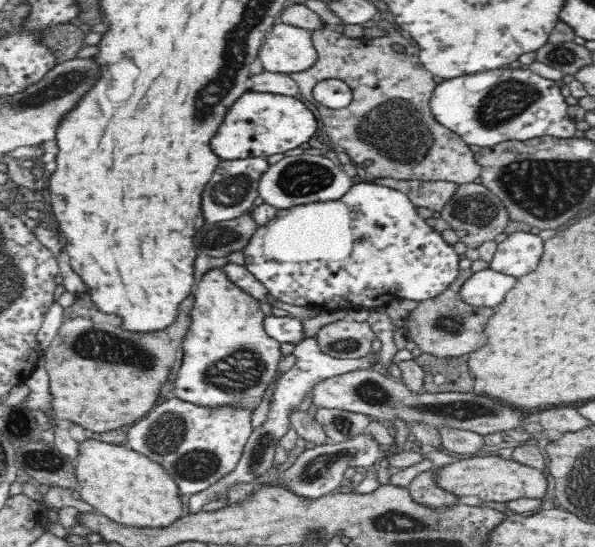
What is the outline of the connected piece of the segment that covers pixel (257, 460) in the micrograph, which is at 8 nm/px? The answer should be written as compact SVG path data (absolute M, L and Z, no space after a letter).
M315 337L305 339L303 343L299 343L292 354L296 359L295 364L289 371L284 373L276 383L265 425L261 428L252 429L241 459L231 473L227 473L225 477L221 477L219 481L216 481L213 485L207 487L207 489L199 493L194 493L189 497L190 514L201 511L203 505L212 500L227 499L227 489L234 483L250 482L253 485L254 479L263 475L263 473L274 465L274 455L276 454L277 446L279 446L279 440L293 427L291 426L291 422L289 422L289 415L291 415L295 409L299 409L301 401L303 401L305 395L311 394L314 385L317 385L324 379L351 371L357 371L357 369L369 370L371 369L371 365L375 365L380 359L379 353L375 351L371 351L367 357L361 357L361 359L336 359L335 357L330 357L319 350Z

